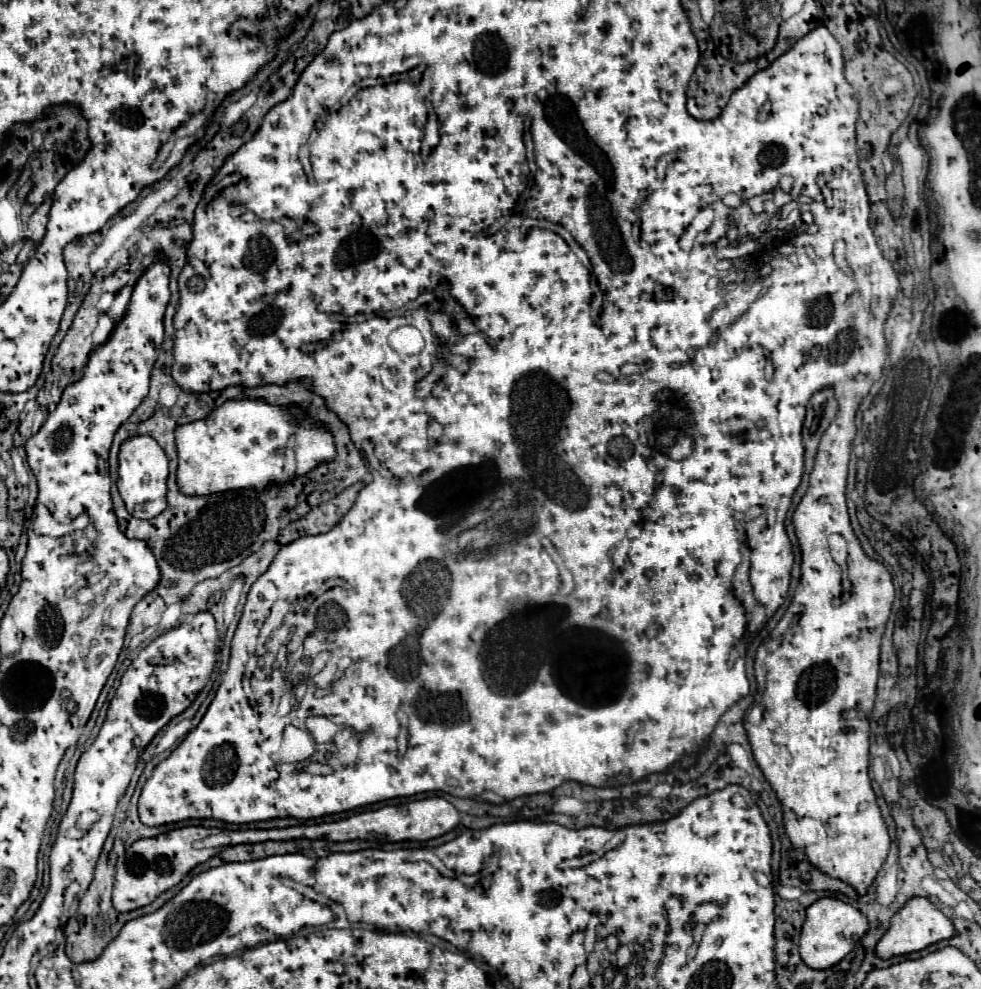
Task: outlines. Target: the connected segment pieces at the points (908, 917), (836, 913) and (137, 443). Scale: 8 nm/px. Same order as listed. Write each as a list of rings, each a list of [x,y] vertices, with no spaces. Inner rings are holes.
[[[915,897],[891,919],[891,927],[883,935],[883,939],[879,939],[877,951],[879,951],[881,959],[891,959],[891,957],[897,957],[897,955],[907,955],[907,953],[921,951],[921,949],[925,949],[925,947],[929,947],[937,941],[951,939],[955,935],[957,935],[957,931],[955,931],[953,921],[939,907],[935,907],[929,899]]]
[[[823,897],[809,905],[806,909],[806,918],[801,929],[799,952],[801,959],[811,969],[831,969],[855,947],[855,943],[867,933],[867,917],[833,897]]]
[[[137,435],[127,439],[119,449],[119,479],[117,487],[125,501],[127,511],[135,519],[153,519],[167,509],[167,477],[169,459],[165,451],[149,435]]]

